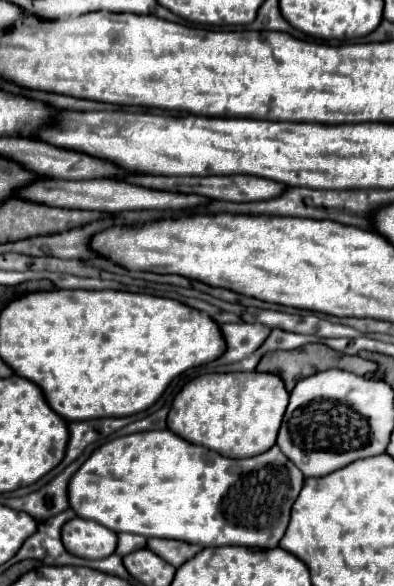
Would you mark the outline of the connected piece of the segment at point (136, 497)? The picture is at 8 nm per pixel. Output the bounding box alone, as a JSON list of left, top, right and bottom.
[68,429,302,549]

